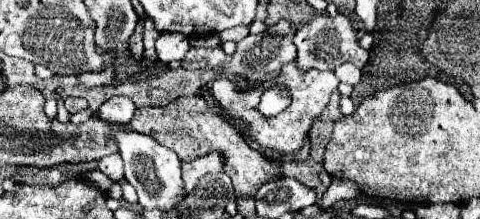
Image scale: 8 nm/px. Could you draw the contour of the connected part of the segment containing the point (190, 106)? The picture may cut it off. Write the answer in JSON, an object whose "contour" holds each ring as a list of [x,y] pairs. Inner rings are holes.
{"contour":[[[200,95],[178,97],[164,107],[140,107],[136,113],[142,115],[142,133],[172,149],[180,161],[194,161],[210,151],[220,151],[224,155],[224,171],[234,183],[236,197],[254,197],[260,185],[278,179],[278,165],[270,163],[260,151],[252,149],[228,121],[214,115],[210,105]]]}

